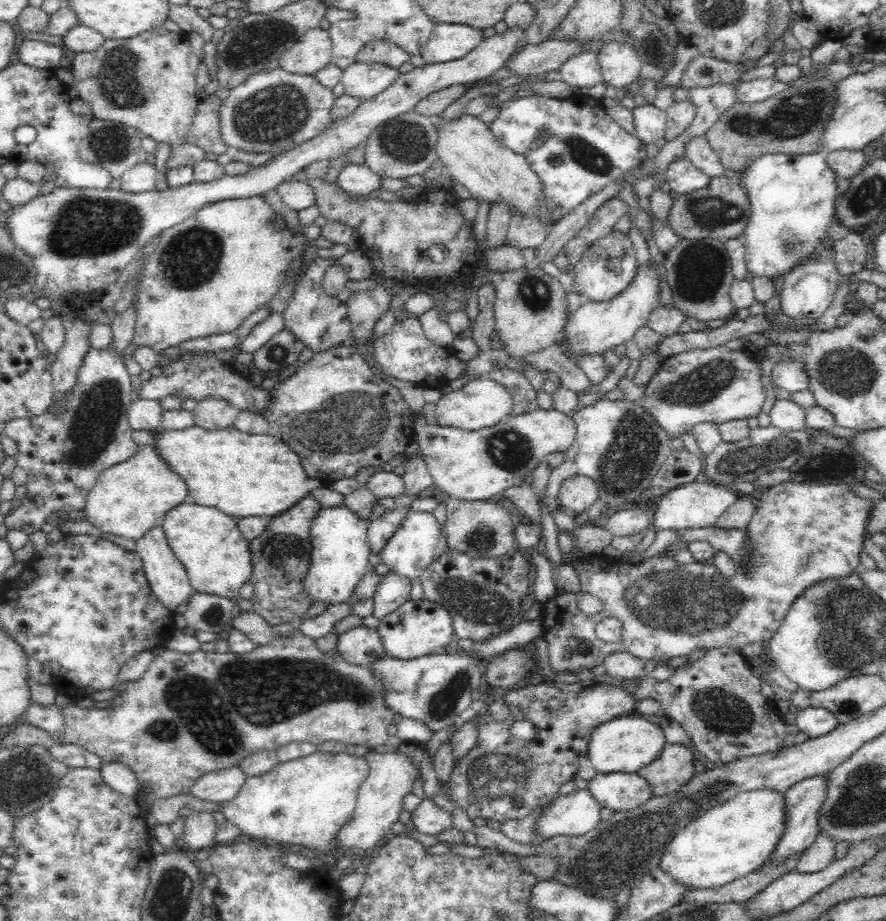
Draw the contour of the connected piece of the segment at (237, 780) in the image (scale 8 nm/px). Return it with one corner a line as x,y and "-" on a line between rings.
238,765
226,770
208,772
190,787
189,793
202,800
223,803
238,794
246,777

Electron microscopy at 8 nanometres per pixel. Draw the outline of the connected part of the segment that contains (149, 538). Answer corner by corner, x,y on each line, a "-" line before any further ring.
162,526
150,528
140,540
136,541
135,551
142,559
143,569
147,581
149,582
151,593
159,600
168,610
174,610
182,602
189,600
195,592
190,584
186,569
183,564
173,553
173,550
167,543
165,532

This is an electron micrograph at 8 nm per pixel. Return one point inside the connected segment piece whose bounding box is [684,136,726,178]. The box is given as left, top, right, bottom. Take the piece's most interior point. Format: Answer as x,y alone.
699,152

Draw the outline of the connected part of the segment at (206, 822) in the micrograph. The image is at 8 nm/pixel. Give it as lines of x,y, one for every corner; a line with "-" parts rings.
191,810
185,817
185,829
179,847
194,852
211,848
216,844
214,835
217,826
211,812

